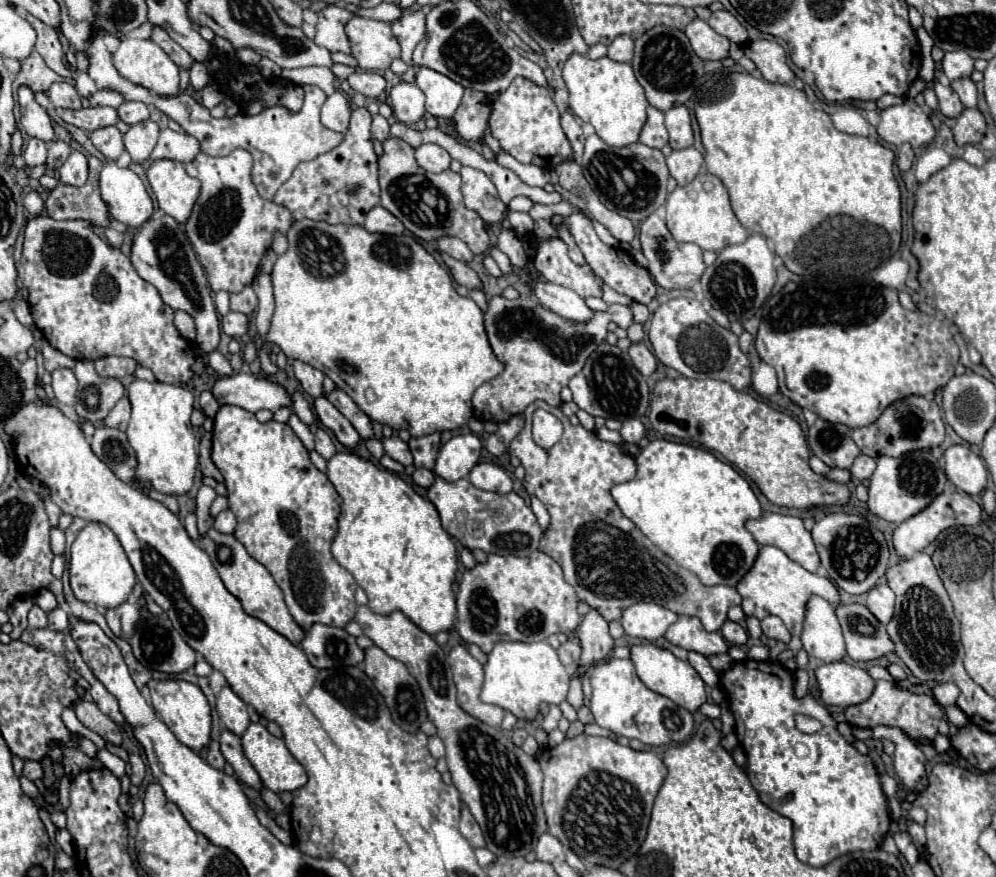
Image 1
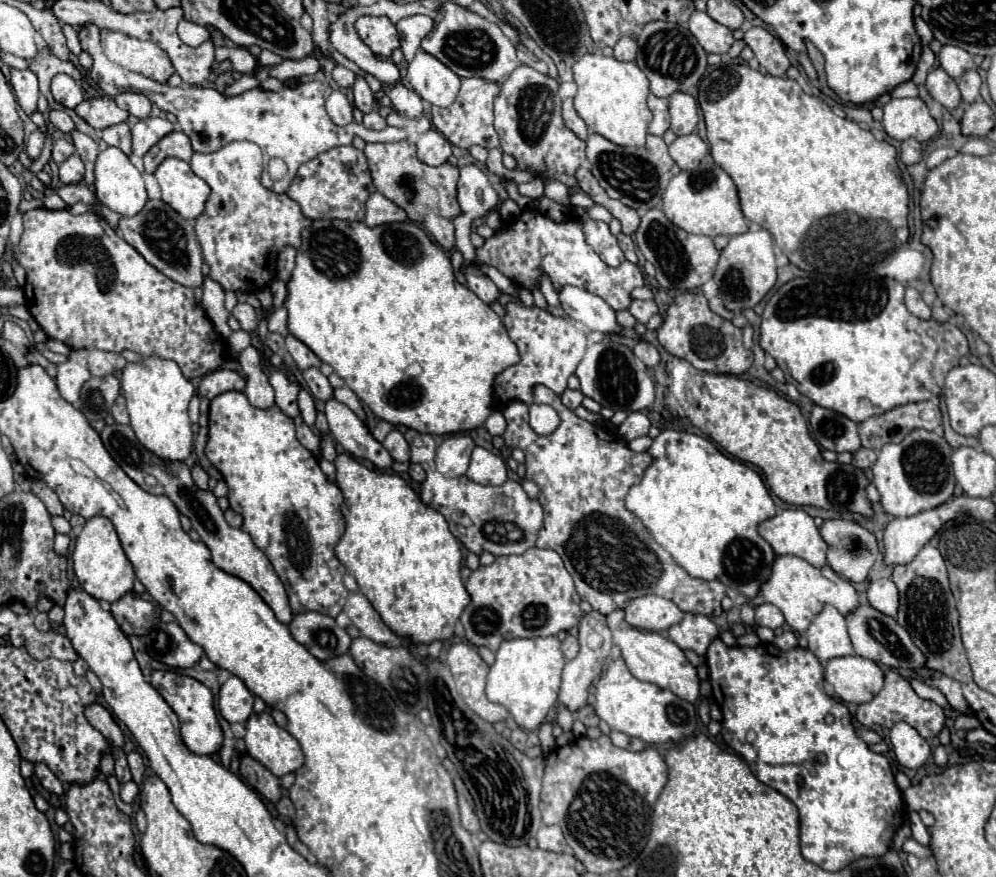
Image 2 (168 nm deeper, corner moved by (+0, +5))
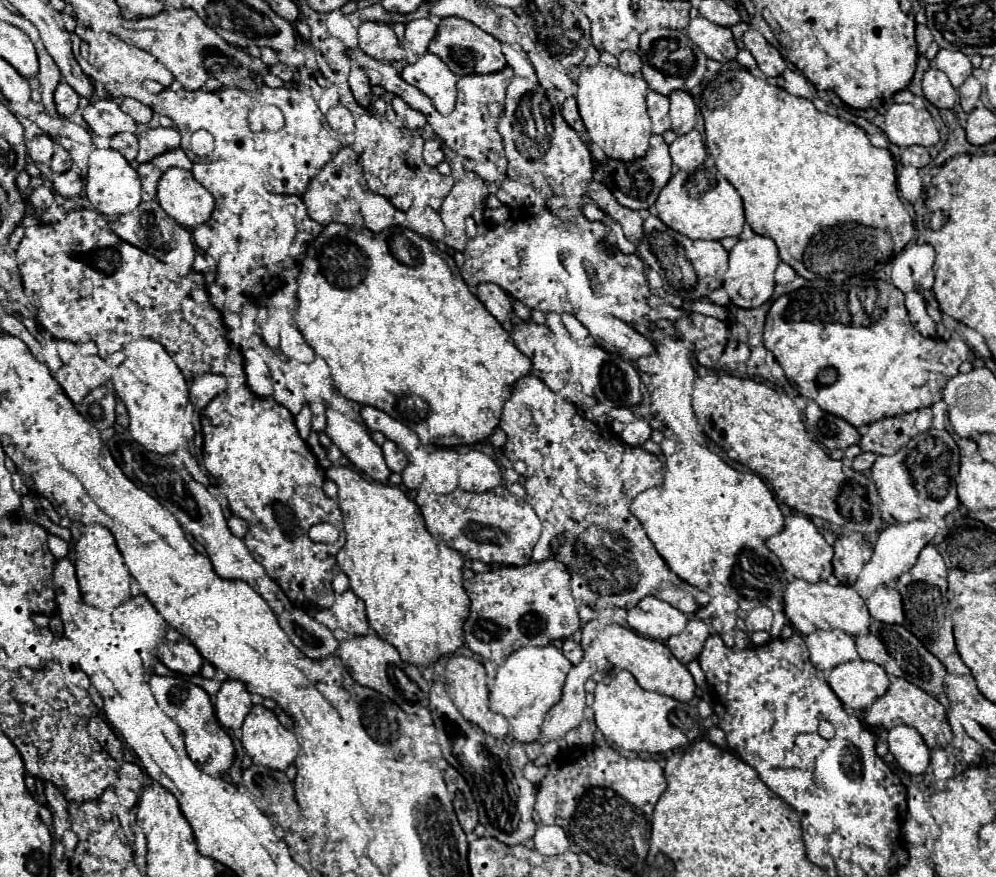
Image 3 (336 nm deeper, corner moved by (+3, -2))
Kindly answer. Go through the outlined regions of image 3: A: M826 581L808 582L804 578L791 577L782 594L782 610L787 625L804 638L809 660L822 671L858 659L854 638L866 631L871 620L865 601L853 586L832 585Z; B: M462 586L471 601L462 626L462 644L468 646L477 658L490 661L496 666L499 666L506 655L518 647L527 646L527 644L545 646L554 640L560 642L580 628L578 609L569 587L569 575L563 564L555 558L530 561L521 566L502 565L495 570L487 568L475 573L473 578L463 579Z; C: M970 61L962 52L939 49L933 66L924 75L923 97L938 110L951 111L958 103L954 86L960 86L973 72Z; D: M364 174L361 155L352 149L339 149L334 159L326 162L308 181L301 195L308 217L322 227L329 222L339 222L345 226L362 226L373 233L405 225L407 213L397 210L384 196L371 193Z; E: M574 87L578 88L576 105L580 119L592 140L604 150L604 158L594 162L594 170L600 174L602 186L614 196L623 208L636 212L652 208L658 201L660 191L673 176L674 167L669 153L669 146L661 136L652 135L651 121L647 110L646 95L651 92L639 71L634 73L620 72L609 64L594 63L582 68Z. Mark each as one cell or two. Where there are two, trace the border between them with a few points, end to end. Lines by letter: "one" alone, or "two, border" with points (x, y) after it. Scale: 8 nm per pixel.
A: two, border (854, 637), (838, 627), (817, 627), (804, 638)
B: one
C: two, border (933, 66), (944, 75), (953, 86)
D: two, border (370, 192), (361, 202), (360, 217), (362, 225)
E: two, border (652, 135), (648, 141), (647, 152), (642, 155), (630, 159), (606, 156)

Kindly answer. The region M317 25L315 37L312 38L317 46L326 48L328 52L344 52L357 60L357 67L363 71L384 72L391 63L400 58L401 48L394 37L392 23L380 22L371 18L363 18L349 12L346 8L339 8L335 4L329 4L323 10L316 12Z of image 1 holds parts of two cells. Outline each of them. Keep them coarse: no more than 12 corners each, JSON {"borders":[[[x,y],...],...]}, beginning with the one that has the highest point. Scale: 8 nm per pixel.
{"borders":[[[329,4],[316,12],[317,46],[350,54],[346,8]],[[353,14],[344,27],[363,71],[400,58],[392,23]]]}

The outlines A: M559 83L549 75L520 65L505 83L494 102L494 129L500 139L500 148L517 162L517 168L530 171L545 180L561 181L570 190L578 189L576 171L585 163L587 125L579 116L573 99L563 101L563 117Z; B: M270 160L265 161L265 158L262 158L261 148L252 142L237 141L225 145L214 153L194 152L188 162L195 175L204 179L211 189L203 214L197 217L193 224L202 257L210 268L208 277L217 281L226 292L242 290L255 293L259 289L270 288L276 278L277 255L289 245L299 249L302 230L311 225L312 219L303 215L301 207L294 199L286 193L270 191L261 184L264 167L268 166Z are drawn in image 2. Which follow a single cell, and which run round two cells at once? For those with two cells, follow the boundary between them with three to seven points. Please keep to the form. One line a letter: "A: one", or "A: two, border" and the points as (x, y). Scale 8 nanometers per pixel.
A: two, border (563, 117), (562, 121), (580, 139)
B: one

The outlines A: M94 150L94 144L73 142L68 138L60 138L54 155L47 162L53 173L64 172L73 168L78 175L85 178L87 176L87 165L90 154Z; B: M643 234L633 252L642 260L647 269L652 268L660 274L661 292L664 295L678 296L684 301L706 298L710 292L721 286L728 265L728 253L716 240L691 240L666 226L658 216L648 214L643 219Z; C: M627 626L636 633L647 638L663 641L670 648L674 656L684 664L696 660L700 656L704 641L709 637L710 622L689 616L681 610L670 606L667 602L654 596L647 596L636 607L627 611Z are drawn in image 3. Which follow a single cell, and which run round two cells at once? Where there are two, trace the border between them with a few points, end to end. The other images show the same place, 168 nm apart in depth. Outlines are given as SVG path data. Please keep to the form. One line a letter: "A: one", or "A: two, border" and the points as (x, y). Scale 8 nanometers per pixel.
A: two, border (57, 142), (67, 149), (73, 167)
B: one
C: two, border (690, 616), (685, 627), (680, 632), (670, 635), (664, 641)

